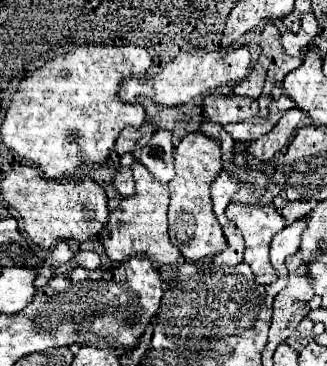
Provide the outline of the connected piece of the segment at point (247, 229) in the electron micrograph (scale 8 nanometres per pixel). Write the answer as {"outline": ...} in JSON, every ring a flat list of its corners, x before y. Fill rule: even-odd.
{"outline":[[234,205,226,209,228,221,232,221,246,241,244,263,252,267,252,273,260,285,276,281,276,273,268,259,268,247,272,237,286,227,284,217,276,211,274,205]]}

